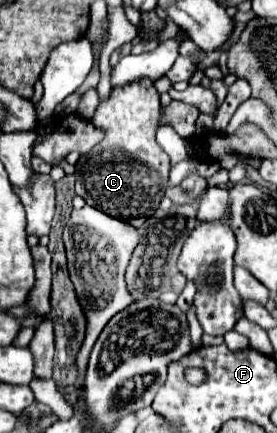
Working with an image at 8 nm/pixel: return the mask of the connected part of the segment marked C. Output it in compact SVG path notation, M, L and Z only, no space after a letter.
M152 83L112 89L110 99L98 105L92 119L98 129L104 129L104 139L76 163L76 195L106 215L140 227L158 209L168 187L170 159L156 141L160 119L160 95Z

